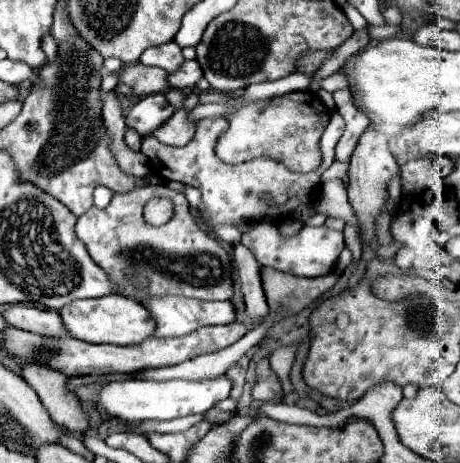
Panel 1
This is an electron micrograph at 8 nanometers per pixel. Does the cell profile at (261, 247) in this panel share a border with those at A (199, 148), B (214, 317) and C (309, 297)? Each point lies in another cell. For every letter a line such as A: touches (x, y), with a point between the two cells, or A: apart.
A: touches (265, 221)
B: apart
C: touches (296, 275)

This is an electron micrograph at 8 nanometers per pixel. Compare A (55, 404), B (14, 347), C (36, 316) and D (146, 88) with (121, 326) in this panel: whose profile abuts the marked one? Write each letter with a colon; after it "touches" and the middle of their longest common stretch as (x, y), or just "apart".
A: apart
B: touches (109, 343)
C: touches (64, 323)
D: apart

